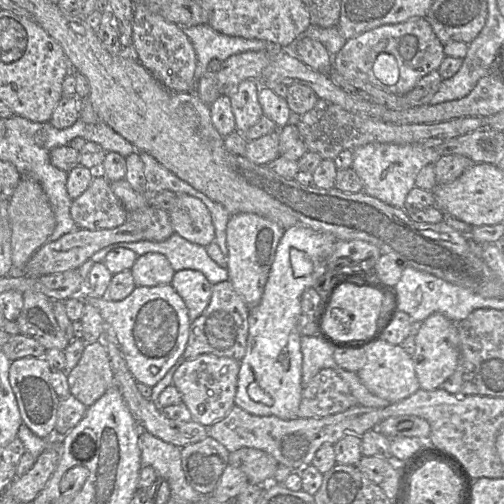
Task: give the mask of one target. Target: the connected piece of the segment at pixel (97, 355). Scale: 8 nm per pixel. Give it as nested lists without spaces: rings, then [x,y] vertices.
[[[86,343],[77,365],[67,373],[70,393],[85,406],[91,406],[113,384],[114,376],[104,343]]]

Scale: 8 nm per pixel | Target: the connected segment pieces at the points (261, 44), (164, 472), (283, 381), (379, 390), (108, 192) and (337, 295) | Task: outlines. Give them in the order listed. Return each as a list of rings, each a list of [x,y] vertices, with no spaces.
[[[207,24],[182,27],[182,31],[190,40],[196,53],[195,81],[208,70],[208,63],[213,59],[224,61],[234,54],[270,48],[270,44],[264,40],[225,35]]]
[[[142,429],[139,438],[141,462],[155,469],[157,476],[168,482],[171,497],[196,503],[203,494],[194,490],[182,469],[181,448],[167,443]]]
[[[292,226],[286,230],[284,230],[284,233],[278,243],[278,246],[276,248],[275,256],[269,271],[269,275],[267,278],[267,282],[264,286],[263,294],[261,297],[260,302],[249,309],[249,315],[248,315],[248,337],[247,337],[247,344],[246,344],[246,353],[245,356],[240,361],[240,368],[238,373],[238,379],[237,379],[237,391],[234,398],[234,403],[236,406],[239,406],[246,412],[257,415],[257,416],[277,416],[280,419],[283,420],[291,420],[298,418],[297,412],[299,409],[299,405],[302,398],[302,352],[301,352],[301,334],[298,331],[298,319],[300,315],[302,314],[301,311],[301,305],[300,300],[303,292],[310,288],[314,287],[314,284],[316,281],[326,273],[327,271],[327,259],[332,255],[332,253],[335,250],[335,245],[337,242],[347,242],[347,241],[337,241],[335,237],[333,237],[330,234],[321,233],[314,231],[311,228],[308,227],[301,227],[301,226]]]
[[[381,338],[373,341],[364,350],[366,363],[357,372],[357,375],[370,393],[387,400],[389,403],[395,403],[420,389],[413,359],[401,345],[390,344]]]
[[[99,172],[88,188],[72,200],[70,215],[77,228],[87,230],[116,228],[127,221],[126,209]]]
[[[339,282],[325,304],[325,311],[319,320],[321,332],[332,340],[359,340],[374,333],[375,323],[382,306],[382,294],[377,289],[359,286],[352,282]]]

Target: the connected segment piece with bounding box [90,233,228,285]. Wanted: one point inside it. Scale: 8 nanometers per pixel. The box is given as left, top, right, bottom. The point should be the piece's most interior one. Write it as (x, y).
(182, 254)

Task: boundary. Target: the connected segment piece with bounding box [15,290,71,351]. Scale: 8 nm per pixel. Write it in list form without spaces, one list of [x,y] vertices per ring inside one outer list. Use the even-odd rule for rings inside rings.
[[[40,291],[22,293],[23,307],[16,319],[21,334],[38,341],[46,350],[64,350],[71,342],[59,327],[53,311],[53,300]]]

